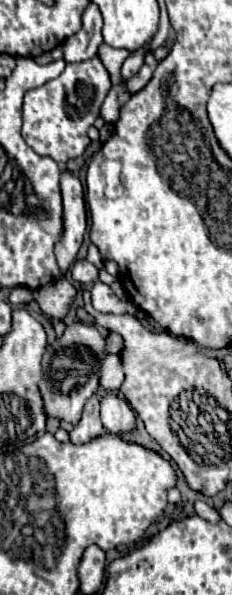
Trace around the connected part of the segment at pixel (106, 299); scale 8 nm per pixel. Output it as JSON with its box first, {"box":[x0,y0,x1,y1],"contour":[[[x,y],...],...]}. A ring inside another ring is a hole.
{"box":[92,281,138,315],"contour":[[[96,281],[92,285],[92,305],[100,313],[130,313],[130,315],[134,315],[138,311],[138,307],[132,301],[118,299],[114,295],[114,291],[102,281]]]}

